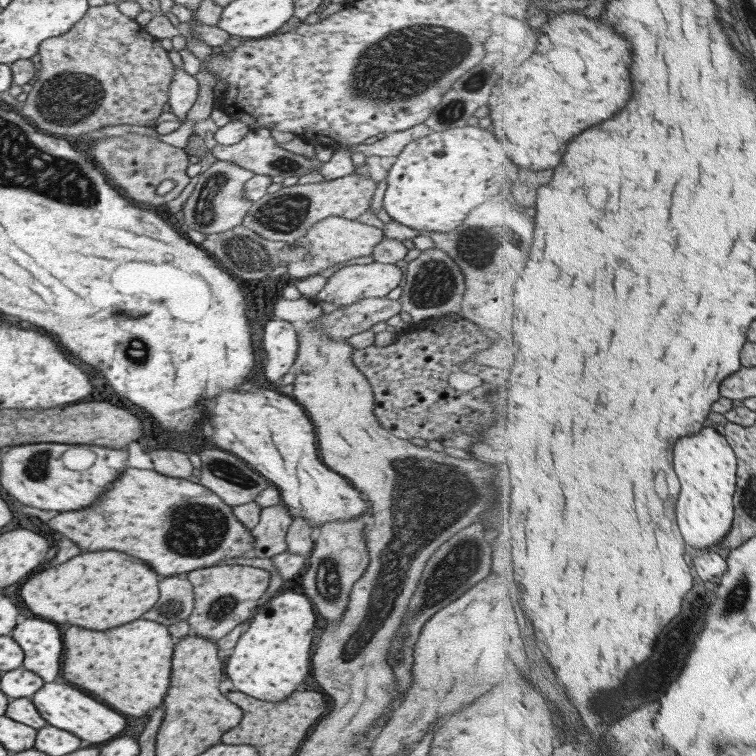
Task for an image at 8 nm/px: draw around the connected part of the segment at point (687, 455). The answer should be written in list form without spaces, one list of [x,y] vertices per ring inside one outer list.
[[[706,427],[698,436],[688,436],[676,446],[676,470],[684,480],[678,516],[685,539],[700,552],[723,544],[736,518],[736,492],[739,488],[739,456],[722,428]]]

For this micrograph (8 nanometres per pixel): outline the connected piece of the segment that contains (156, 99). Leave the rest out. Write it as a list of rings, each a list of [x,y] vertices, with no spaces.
[[[116,3],[104,4],[102,6],[88,7],[79,20],[68,32],[55,36],[52,39],[44,40],[38,50],[40,56],[40,71],[38,71],[38,80],[34,84],[34,89],[28,94],[27,99],[22,102],[22,115],[39,130],[48,135],[58,137],[59,134],[66,136],[84,136],[88,132],[100,130],[103,126],[118,126],[118,124],[130,124],[130,126],[151,126],[154,120],[164,112],[164,104],[169,101],[170,96],[176,90],[177,75],[173,74],[174,64],[168,57],[168,52],[161,46],[161,40],[148,34],[141,24],[132,19],[118,9]]]

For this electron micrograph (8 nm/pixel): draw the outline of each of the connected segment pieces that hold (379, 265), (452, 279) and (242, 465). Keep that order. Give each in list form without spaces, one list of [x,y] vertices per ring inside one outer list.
[[[373,261],[347,265],[328,278],[316,302],[348,305],[366,298],[386,297],[402,278],[404,272],[395,264]]]
[[[438,247],[423,250],[421,254],[408,263],[406,270],[406,282],[402,287],[401,310],[412,316],[414,325],[423,325],[426,320],[432,317],[441,317],[448,313],[461,314],[461,302],[465,291],[466,276],[461,268],[442,249]]]
[[[218,447],[213,450],[202,450],[200,456],[202,461],[200,484],[215,492],[228,506],[234,507],[252,502],[260,492],[272,485],[267,478],[250,467],[247,462]]]

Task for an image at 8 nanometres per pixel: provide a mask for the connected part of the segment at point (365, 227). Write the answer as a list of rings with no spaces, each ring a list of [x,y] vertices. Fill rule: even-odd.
[[[341,216],[326,217],[310,227],[303,239],[304,254],[301,255],[301,260],[289,263],[288,274],[297,281],[316,275],[336,264],[342,264],[354,258],[362,258],[362,256],[370,256],[375,245],[380,244],[383,239],[383,230],[377,227]],[[305,252],[308,253],[308,256],[305,256]]]

